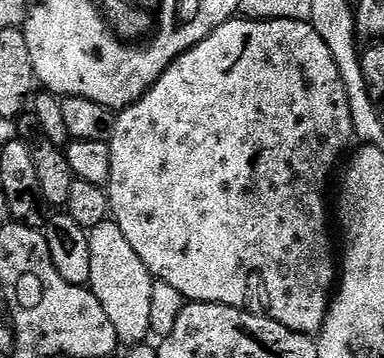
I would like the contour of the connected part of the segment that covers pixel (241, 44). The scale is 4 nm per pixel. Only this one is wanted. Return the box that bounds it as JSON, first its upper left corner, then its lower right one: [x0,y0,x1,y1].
[106,18,353,334]

